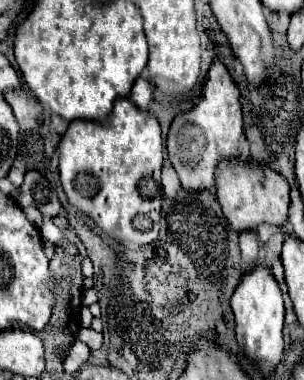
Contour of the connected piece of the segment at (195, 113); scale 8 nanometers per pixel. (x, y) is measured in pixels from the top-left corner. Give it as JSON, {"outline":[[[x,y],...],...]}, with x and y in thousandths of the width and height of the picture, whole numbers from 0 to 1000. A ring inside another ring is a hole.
{"outline":[[[707,163],[688,179],[668,253],[648,279],[609,300],[589,300],[549,358],[556,421],[589,458],[595,489],[609,500],[661,505],[688,500],[707,511],[707,447],[727,421],[760,421],[786,411],[786,368],[799,358],[799,300],[786,274],[786,237],[760,211],[747,179]]]}

